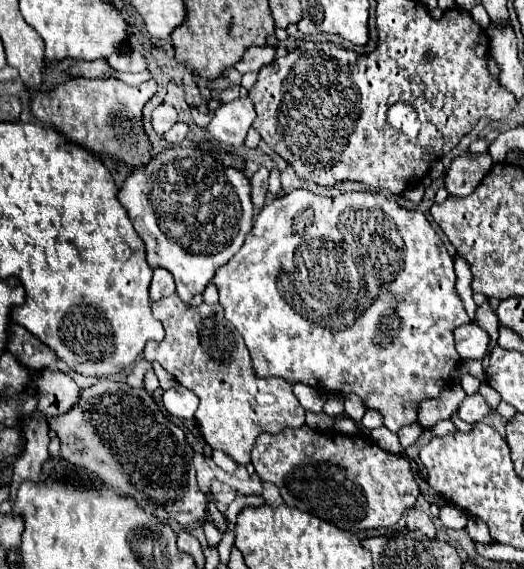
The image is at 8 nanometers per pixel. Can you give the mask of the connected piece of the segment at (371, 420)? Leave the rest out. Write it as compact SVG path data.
M367 409L365 415L363 415L363 419L361 419L361 423L367 429L375 429L375 427L383 425L383 415L379 411L375 411L375 409Z

